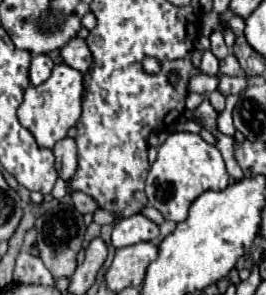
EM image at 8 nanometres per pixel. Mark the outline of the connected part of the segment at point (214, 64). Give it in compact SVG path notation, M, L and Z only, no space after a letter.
M205 51L203 53L203 59L201 59L201 65L199 67L207 75L217 75L219 73L219 61L217 61L217 57L211 51Z

